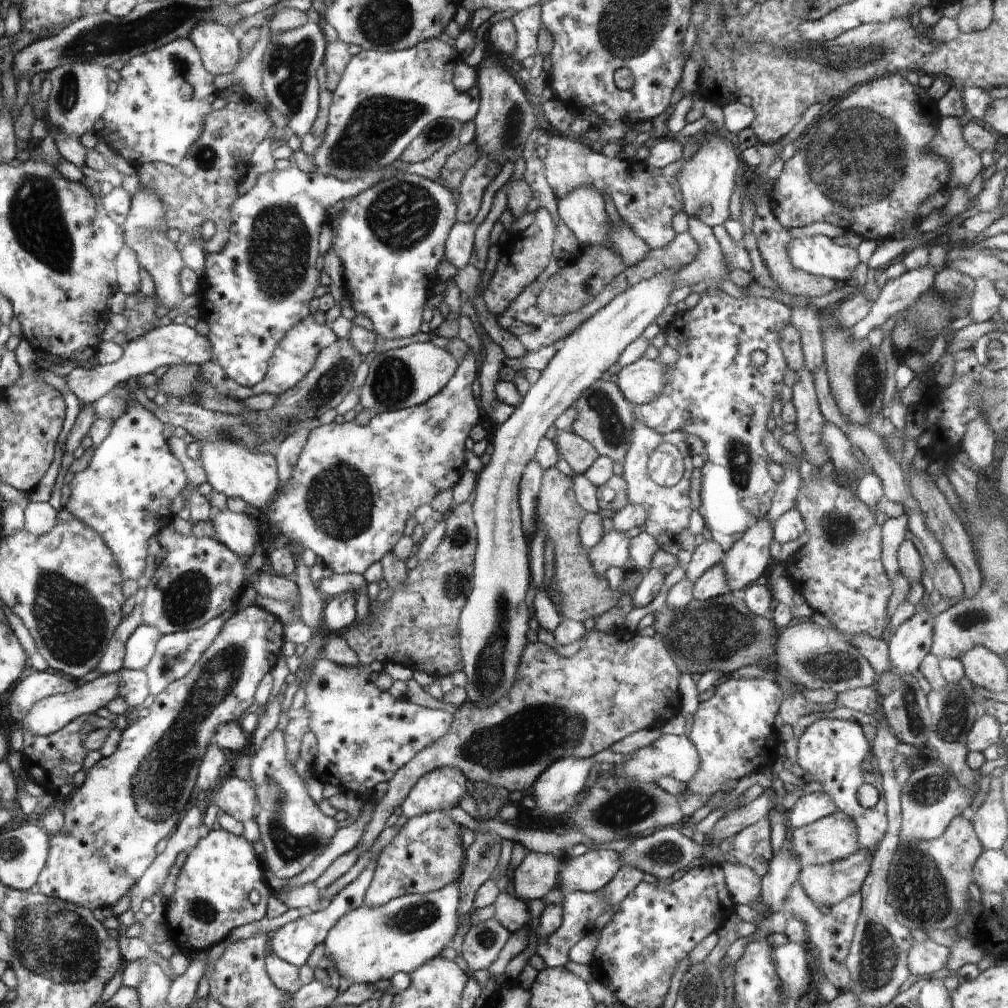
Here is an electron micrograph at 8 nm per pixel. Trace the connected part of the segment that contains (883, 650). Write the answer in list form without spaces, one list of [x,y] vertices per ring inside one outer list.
[[[864,633],[844,634],[844,636],[858,649],[860,654],[866,657],[878,676],[891,671],[887,639],[877,639],[871,634]]]

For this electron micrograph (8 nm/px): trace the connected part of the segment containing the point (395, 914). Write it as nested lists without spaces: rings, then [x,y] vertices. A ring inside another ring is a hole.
[[[468,828],[462,830],[462,848],[464,858],[460,861],[459,877],[449,882],[444,888],[432,891],[426,894],[410,893],[390,899],[383,905],[369,907],[366,905],[359,906],[344,914],[339,918],[335,925],[328,931],[327,938],[324,940],[325,956],[329,958],[330,966],[336,969],[336,972],[348,980],[348,984],[368,983],[374,986],[378,981],[390,980],[396,972],[413,973],[430,959],[444,955],[447,952],[448,944],[452,944],[452,937],[457,930],[457,920],[460,904],[460,888],[464,866],[466,866],[466,852],[476,838],[476,833]]]

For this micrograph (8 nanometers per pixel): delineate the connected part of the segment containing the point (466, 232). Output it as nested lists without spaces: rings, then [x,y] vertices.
[[[457,222],[448,233],[445,242],[445,258],[457,270],[470,263],[475,241],[476,226],[474,223]]]

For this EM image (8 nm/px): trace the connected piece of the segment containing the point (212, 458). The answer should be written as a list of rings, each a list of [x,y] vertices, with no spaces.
[[[200,441],[199,463],[205,470],[206,481],[213,491],[222,492],[227,497],[238,496],[259,511],[264,512],[275,500],[280,490],[279,476],[275,458],[268,453],[260,453],[255,448],[248,448],[242,442]]]

